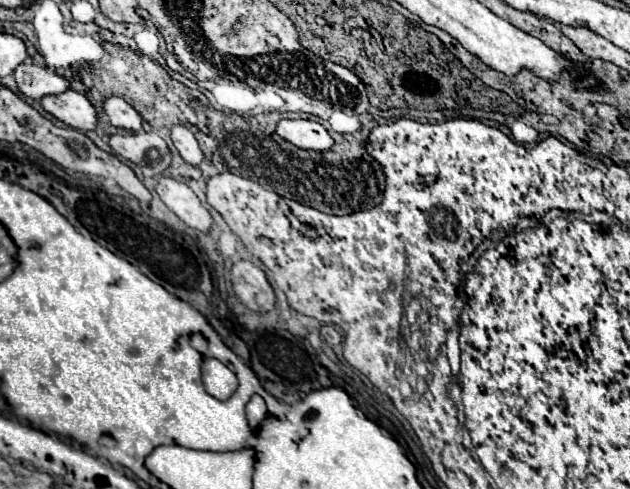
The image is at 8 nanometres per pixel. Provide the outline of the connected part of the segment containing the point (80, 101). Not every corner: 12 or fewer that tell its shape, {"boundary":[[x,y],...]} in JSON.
{"boundary":[[68,90],[42,106],[80,132],[96,128],[96,110],[84,94]]}

